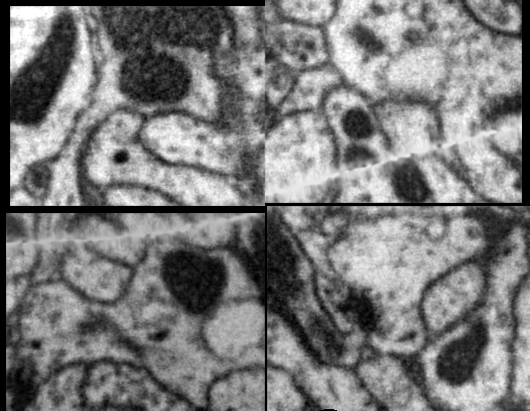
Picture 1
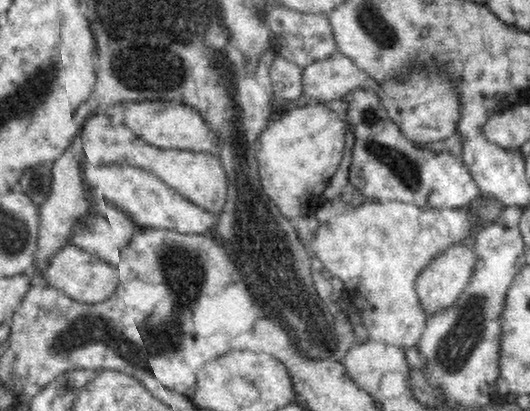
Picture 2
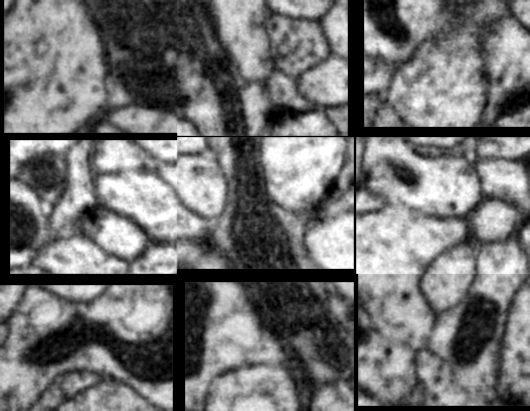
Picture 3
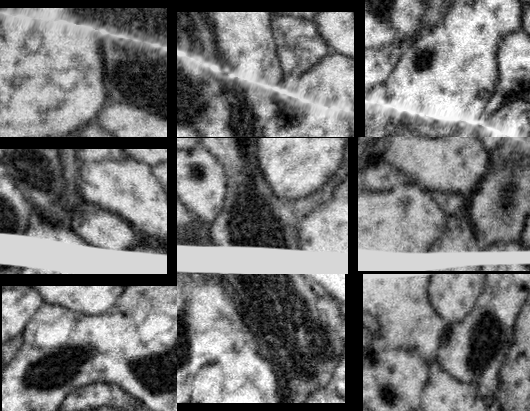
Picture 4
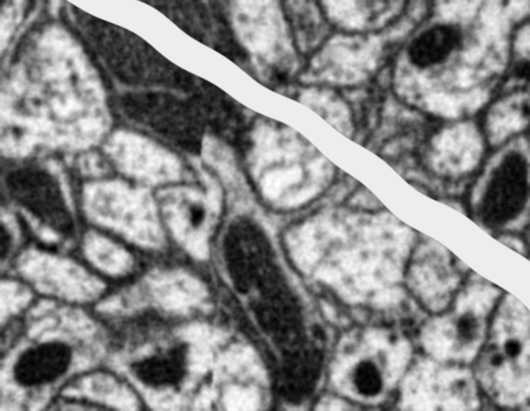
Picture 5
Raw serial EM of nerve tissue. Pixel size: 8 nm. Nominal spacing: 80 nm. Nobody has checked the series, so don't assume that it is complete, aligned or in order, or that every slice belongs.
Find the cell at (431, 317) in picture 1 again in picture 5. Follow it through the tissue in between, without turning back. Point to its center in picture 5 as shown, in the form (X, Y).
(432, 280)

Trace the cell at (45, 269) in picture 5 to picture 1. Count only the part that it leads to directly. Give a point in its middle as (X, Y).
(99, 280)

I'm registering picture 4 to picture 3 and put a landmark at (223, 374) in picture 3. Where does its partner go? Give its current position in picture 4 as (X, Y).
(209, 367)

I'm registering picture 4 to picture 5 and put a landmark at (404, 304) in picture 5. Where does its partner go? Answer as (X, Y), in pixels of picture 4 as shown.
(424, 312)

